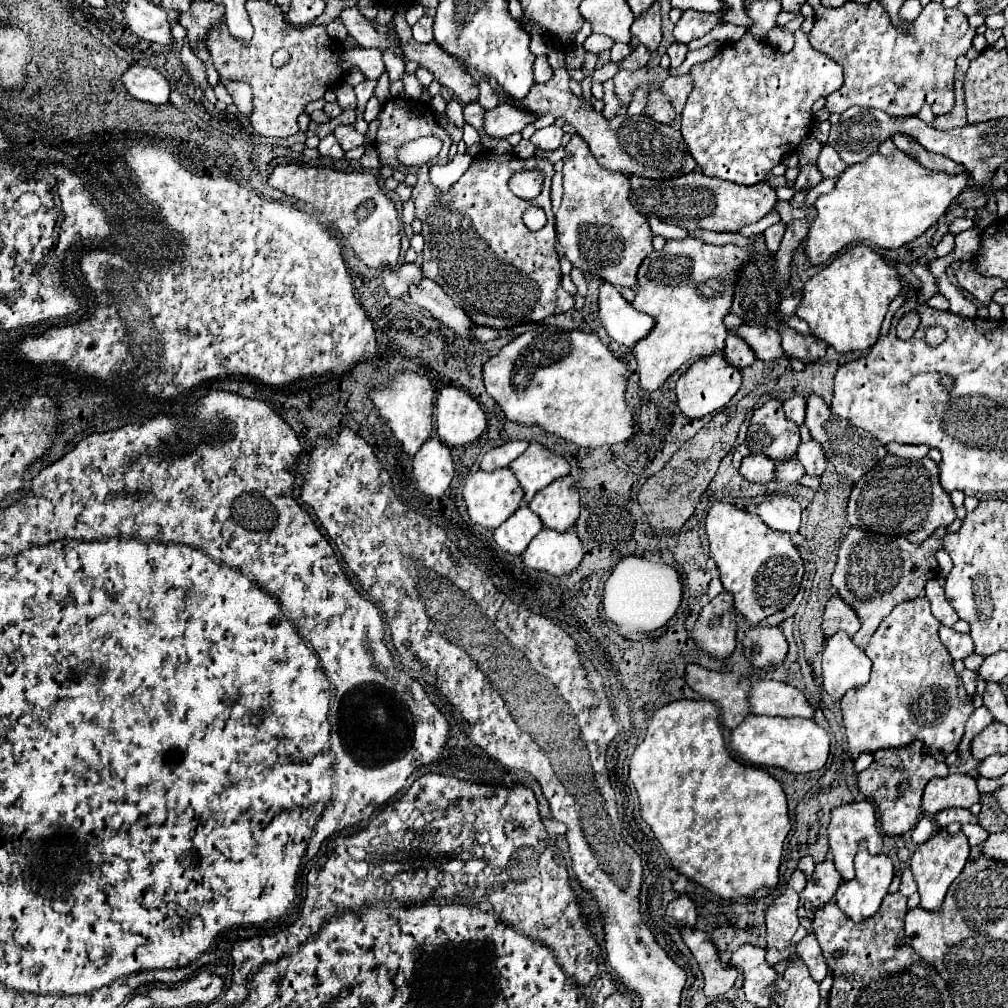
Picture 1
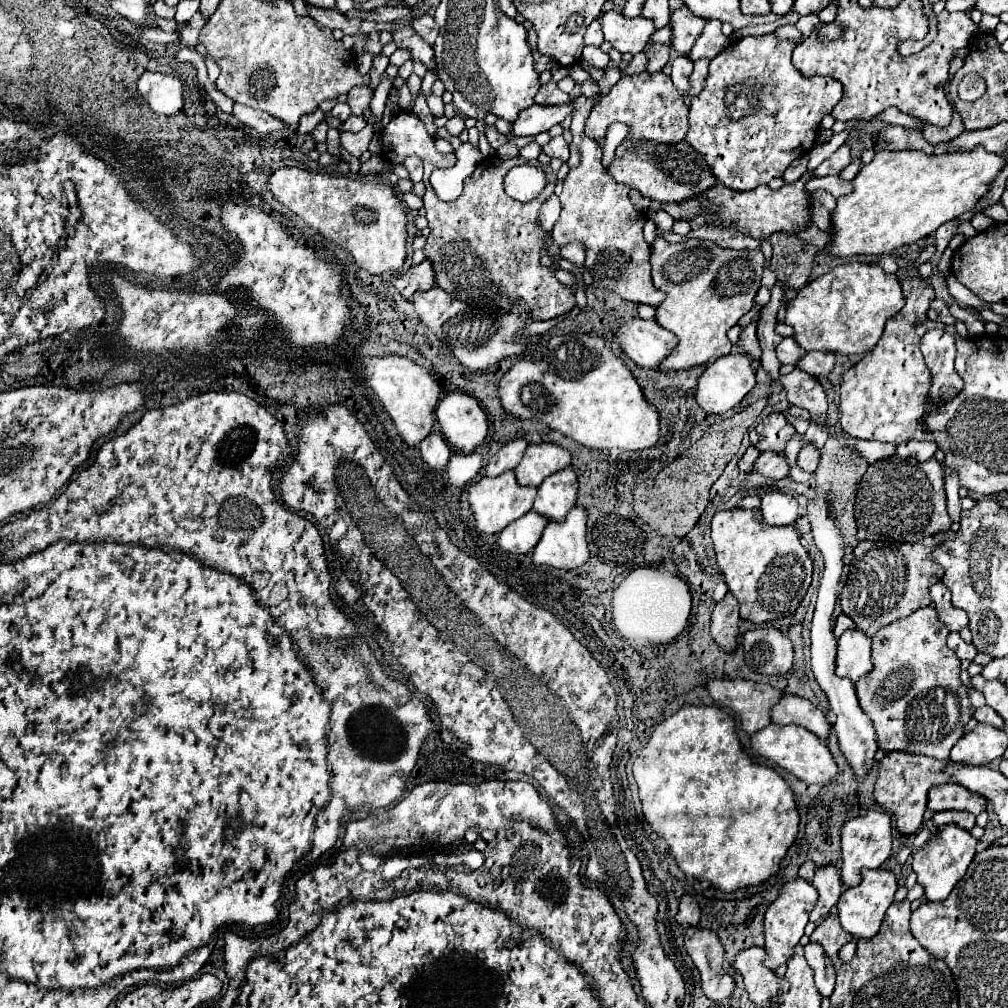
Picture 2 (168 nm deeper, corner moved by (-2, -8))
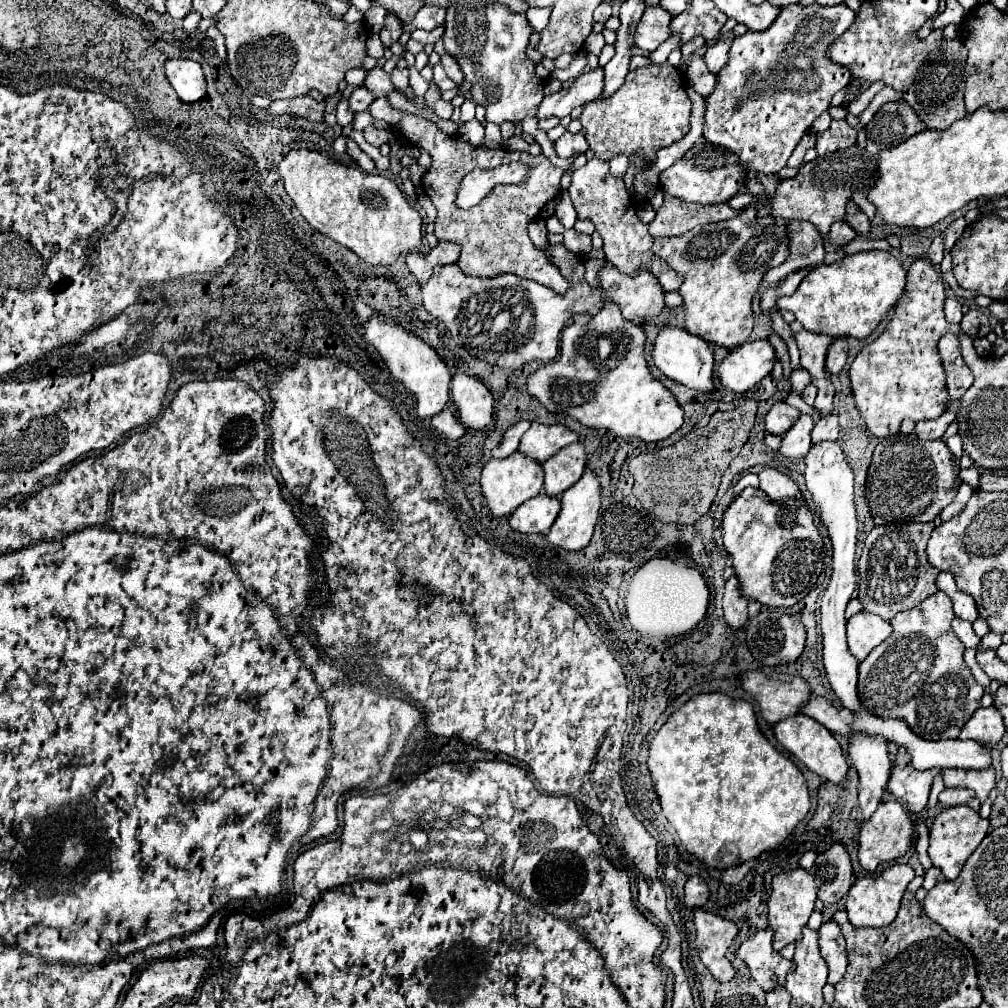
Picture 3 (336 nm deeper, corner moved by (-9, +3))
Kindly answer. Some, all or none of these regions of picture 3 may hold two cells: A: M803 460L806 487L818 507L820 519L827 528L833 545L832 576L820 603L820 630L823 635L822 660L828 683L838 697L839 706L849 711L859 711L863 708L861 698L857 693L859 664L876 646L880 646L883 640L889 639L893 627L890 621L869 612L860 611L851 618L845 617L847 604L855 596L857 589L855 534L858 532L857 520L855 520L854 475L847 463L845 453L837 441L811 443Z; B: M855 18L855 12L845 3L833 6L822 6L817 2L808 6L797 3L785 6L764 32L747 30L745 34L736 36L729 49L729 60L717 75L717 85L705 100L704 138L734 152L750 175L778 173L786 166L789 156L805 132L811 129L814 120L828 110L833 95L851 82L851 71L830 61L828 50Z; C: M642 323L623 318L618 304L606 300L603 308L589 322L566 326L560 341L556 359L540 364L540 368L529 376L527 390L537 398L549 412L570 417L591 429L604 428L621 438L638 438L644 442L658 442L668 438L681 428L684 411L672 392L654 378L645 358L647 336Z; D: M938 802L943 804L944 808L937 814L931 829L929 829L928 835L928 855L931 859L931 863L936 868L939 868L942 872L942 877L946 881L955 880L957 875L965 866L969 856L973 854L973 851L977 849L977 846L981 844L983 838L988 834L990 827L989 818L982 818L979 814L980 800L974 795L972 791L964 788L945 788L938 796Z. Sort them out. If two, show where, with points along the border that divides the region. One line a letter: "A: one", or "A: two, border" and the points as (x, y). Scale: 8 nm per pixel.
A: two, border (848, 619), (845, 627), (846, 644), (850, 653), (859, 662)
B: one
C: one
D: two, border (944, 807), (965, 803), (977, 811)

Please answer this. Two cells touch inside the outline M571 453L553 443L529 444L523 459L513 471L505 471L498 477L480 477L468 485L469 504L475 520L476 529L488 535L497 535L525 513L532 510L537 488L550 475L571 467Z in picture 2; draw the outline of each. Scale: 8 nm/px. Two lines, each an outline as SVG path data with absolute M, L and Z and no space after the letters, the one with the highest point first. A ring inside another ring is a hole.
M553 443L529 444L523 459L514 469L516 481L521 487L540 487L540 484L550 475L571 467L571 453L567 449Z
M514 470L494 478L480 477L479 481L468 485L467 491L476 529L488 535L499 534L512 521L531 511L537 495L537 488L519 486Z

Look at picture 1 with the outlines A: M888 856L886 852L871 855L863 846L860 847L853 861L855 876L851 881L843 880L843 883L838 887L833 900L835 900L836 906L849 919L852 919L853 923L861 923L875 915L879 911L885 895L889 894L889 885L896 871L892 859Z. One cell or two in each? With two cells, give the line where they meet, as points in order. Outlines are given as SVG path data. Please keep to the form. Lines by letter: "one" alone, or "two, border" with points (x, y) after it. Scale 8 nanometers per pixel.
A: one

